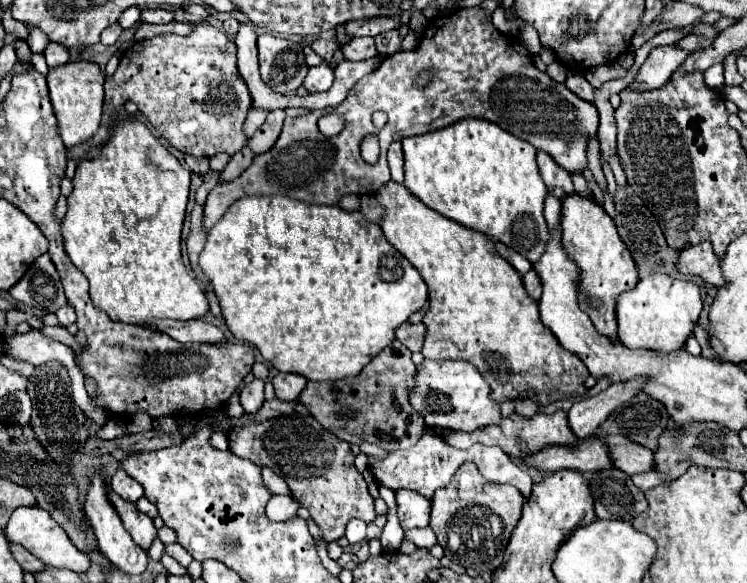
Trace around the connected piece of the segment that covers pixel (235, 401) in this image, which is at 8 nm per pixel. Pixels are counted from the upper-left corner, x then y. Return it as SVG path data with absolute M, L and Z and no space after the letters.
M234 393L227 402L227 415L229 418L240 418L244 410L239 400L239 394Z

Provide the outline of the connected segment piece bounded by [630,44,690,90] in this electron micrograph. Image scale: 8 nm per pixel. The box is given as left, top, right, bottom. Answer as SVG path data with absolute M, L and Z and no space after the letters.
M676 44L670 46L658 46L652 48L646 62L642 64L634 84L630 84L636 90L654 90L668 82L672 72L686 60L690 52L678 48Z

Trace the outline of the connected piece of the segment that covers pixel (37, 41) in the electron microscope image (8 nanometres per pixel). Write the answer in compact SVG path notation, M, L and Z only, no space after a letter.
M30 28L26 42L28 42L28 46L30 46L32 52L44 52L50 40L48 40L48 36L44 36L38 28Z

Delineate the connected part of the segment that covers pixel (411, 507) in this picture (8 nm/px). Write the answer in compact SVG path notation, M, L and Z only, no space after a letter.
M400 490L396 492L396 510L398 510L398 520L404 530L410 528L426 528L430 520L430 498L418 496L416 492L410 490Z

